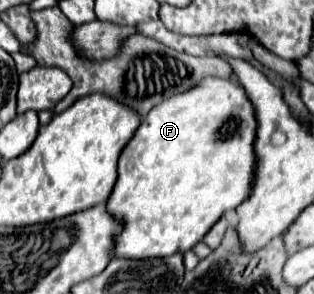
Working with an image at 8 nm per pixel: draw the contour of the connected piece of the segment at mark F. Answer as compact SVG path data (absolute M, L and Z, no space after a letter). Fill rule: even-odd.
M204 77L198 85L194 85L188 91L182 91L178 95L168 97L164 103L156 105L146 119L142 121L140 129L134 133L132 141L124 147L120 161L118 161L118 181L108 197L108 211L118 219L124 221L124 231L114 239L114 255L124 257L124 259L150 259L150 257L168 257L172 253L186 253L190 251L202 237L212 229L212 225L228 211L236 209L244 199L248 199L252 185L254 185L254 173L256 173L256 153L254 153L254 139L256 139L256 111L252 101L248 99L244 87L236 81L230 79L220 79L220 77Z

